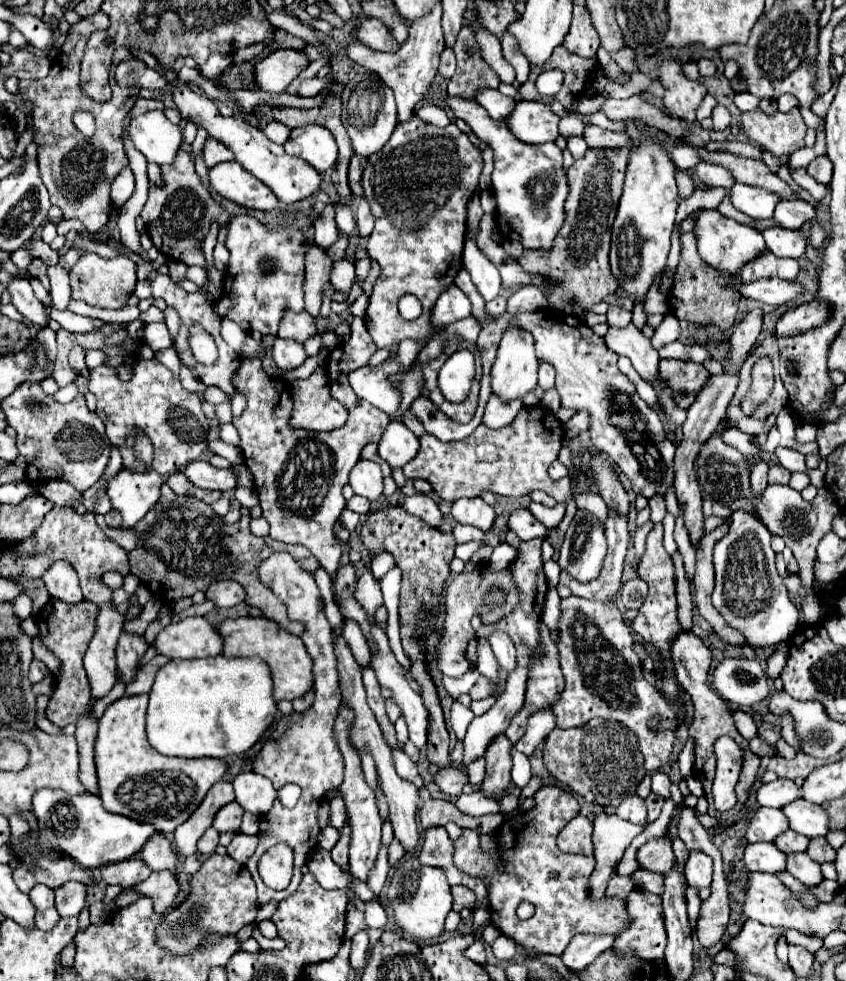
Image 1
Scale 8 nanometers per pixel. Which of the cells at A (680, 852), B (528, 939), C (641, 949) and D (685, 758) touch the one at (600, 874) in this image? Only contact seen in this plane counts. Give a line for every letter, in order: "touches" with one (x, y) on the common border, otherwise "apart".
A: apart
B: touches (588, 881)
C: apart
D: apart

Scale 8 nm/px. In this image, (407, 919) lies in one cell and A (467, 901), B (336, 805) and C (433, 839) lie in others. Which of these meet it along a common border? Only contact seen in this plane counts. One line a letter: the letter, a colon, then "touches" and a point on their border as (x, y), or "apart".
A: touches (451, 897)
B: apart
C: touches (433, 867)

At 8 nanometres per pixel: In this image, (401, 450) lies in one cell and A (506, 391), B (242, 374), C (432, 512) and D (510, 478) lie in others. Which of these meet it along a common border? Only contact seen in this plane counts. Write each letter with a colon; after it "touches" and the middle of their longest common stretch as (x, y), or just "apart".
A: apart
B: touches (384, 430)
C: apart
D: touches (414, 455)

